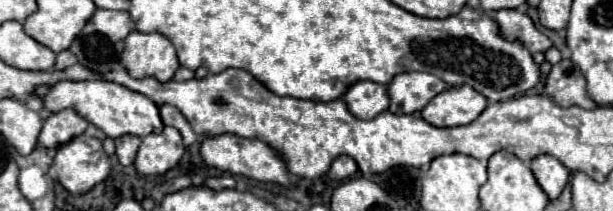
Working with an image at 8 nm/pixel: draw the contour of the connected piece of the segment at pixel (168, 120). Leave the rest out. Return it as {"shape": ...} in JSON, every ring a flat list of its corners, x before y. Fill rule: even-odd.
{"shape":[[164,104,164,106,160,106,160,116,162,116,162,122,166,126,174,126,182,134,184,146,192,146,198,140,198,136,192,132,188,120,184,120,184,116,182,116,182,112,178,108,172,108,172,106]]}

